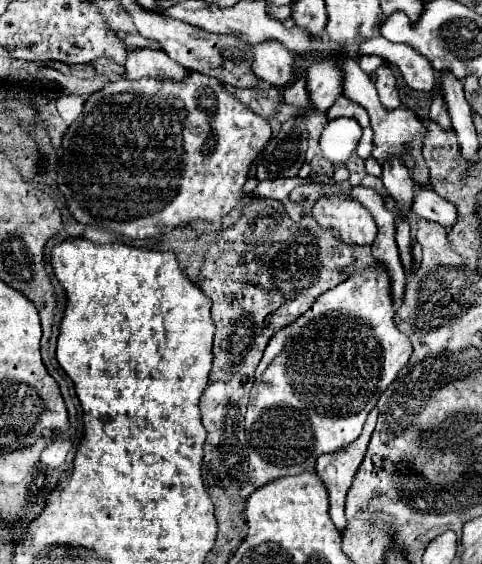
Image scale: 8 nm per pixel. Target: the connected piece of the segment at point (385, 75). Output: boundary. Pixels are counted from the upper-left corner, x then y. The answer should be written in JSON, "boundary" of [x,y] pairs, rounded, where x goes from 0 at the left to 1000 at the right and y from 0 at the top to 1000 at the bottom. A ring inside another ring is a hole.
{"boundary":[[[797,110],[784,124],[780,124],[784,138],[776,145],[788,181],[801,195],[817,195],[830,188],[830,167],[826,167],[826,152],[822,152],[822,138],[813,131],[813,124],[805,121],[805,110]]]}

